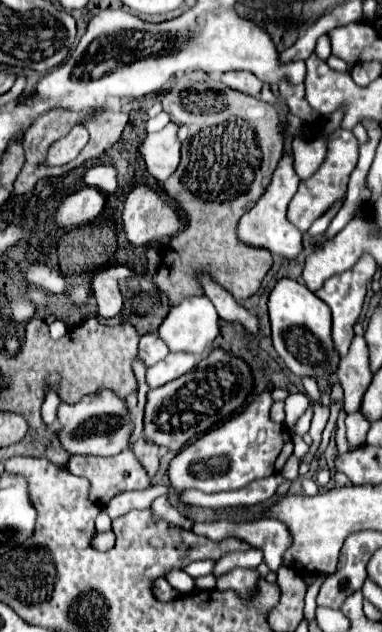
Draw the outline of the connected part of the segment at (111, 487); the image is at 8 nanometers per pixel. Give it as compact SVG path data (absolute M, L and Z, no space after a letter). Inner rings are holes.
M130 448L122 450L120 454L116 456L110 456L110 458L100 458L100 456L72 456L66 464L68 472L76 474L76 476L82 476L90 482L90 500L96 504L96 506L104 506L112 496L120 494L120 492L126 492L126 490L144 490L150 486L150 478L148 474L144 474L144 468L140 466L140 462L136 462L134 454Z

